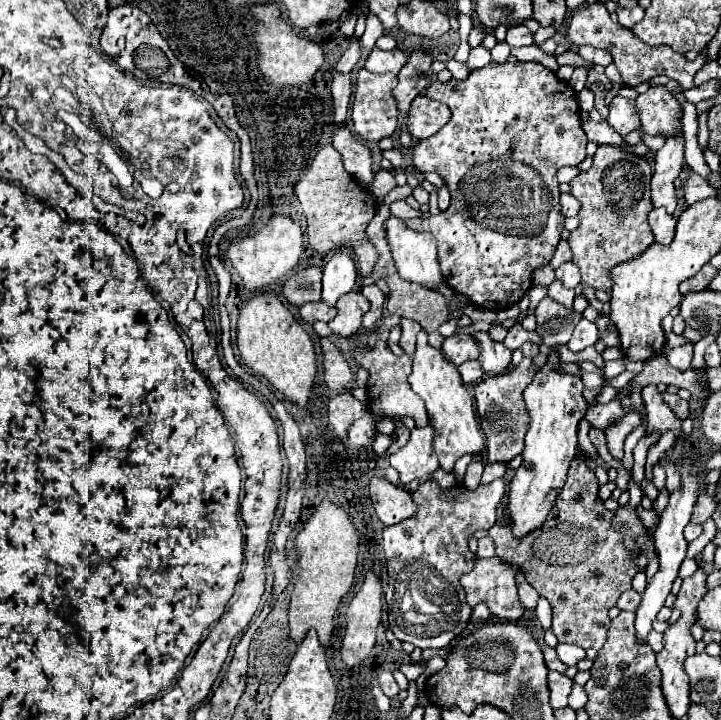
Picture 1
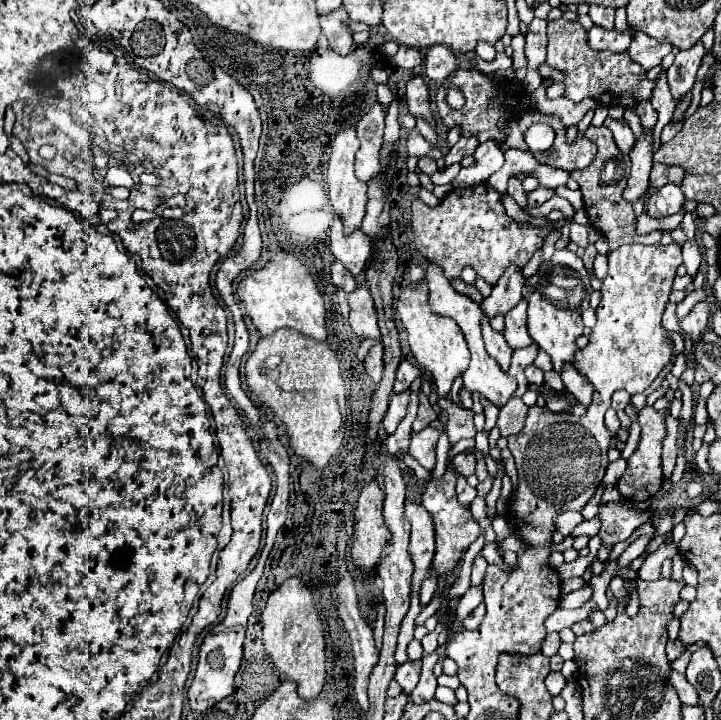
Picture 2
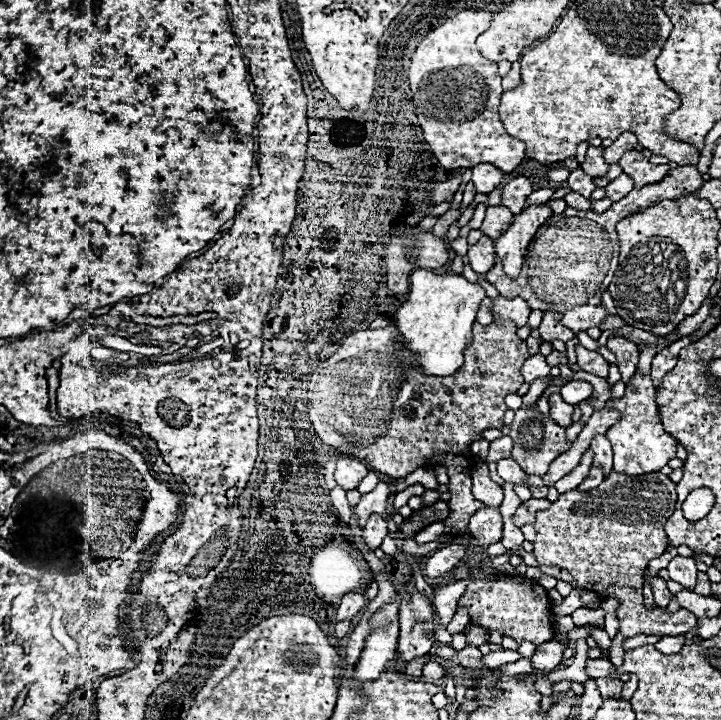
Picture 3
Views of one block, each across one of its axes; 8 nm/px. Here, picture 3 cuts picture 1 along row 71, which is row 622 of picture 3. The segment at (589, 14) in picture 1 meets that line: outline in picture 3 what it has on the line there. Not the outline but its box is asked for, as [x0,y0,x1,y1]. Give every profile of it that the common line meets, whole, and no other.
[534,472,698,638]

